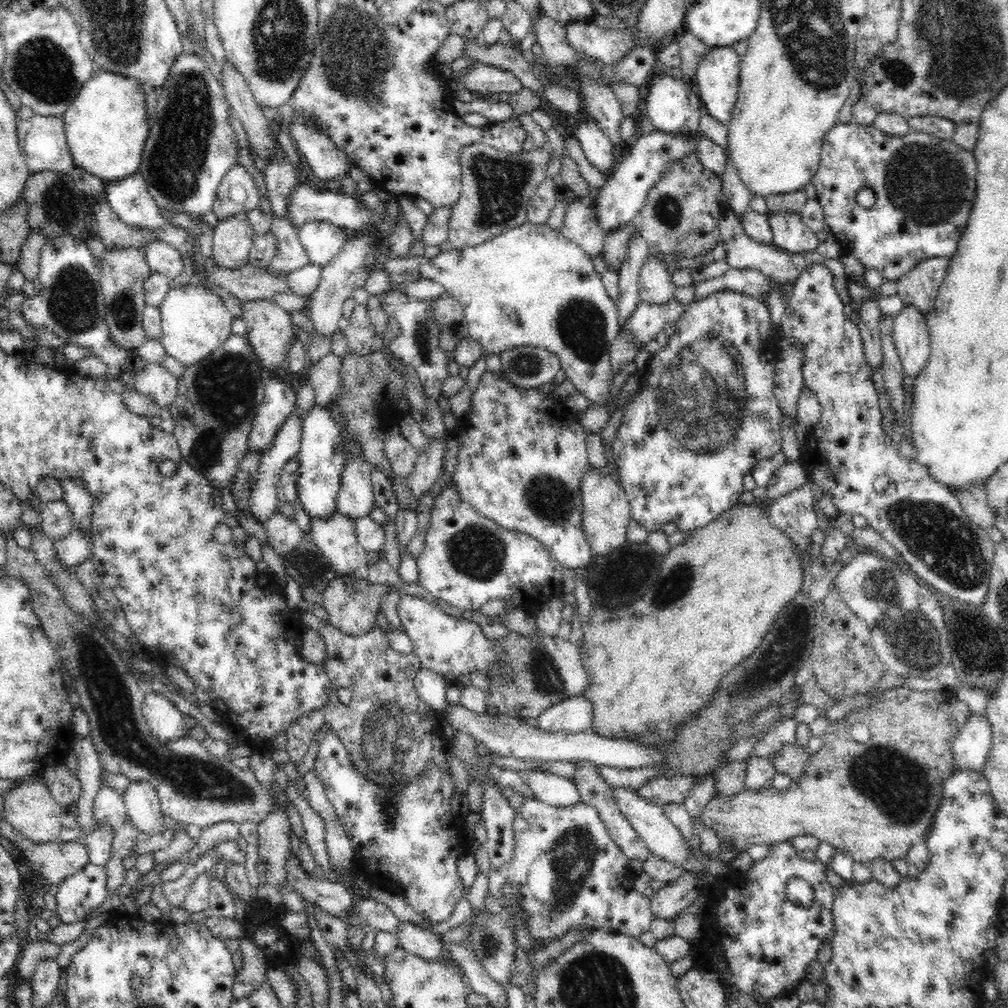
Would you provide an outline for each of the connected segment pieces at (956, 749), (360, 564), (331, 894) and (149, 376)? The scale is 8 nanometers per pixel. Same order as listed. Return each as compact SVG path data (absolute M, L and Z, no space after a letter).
M987 711L979 715L972 713L953 740L954 769L982 771L990 748L992 727L987 719Z
M336 509L328 518L311 518L310 534L313 544L327 556L334 571L342 576L344 573L354 574L356 571L366 572L367 551L359 546L356 530L351 520Z
M291 850L288 851L285 862L285 880L294 891L306 899L309 905L318 906L330 915L348 922L356 902L344 886L306 872L300 859Z
M148 363L135 374L134 390L169 412L178 394L178 382L163 364Z

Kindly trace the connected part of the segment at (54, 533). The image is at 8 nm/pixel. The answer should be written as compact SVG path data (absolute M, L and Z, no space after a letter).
M64 499L45 503L39 514L42 530L52 540L68 537L75 528L73 512Z

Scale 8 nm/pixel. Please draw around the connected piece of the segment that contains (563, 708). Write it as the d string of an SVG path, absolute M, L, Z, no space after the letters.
M576 695L548 707L537 718L538 727L550 732L578 733L590 731L594 711L584 695Z

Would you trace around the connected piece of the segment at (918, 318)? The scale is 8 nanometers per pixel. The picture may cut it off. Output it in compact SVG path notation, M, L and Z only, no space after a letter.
M904 304L894 317L893 339L904 372L915 378L928 362L931 351L927 318L920 309Z

